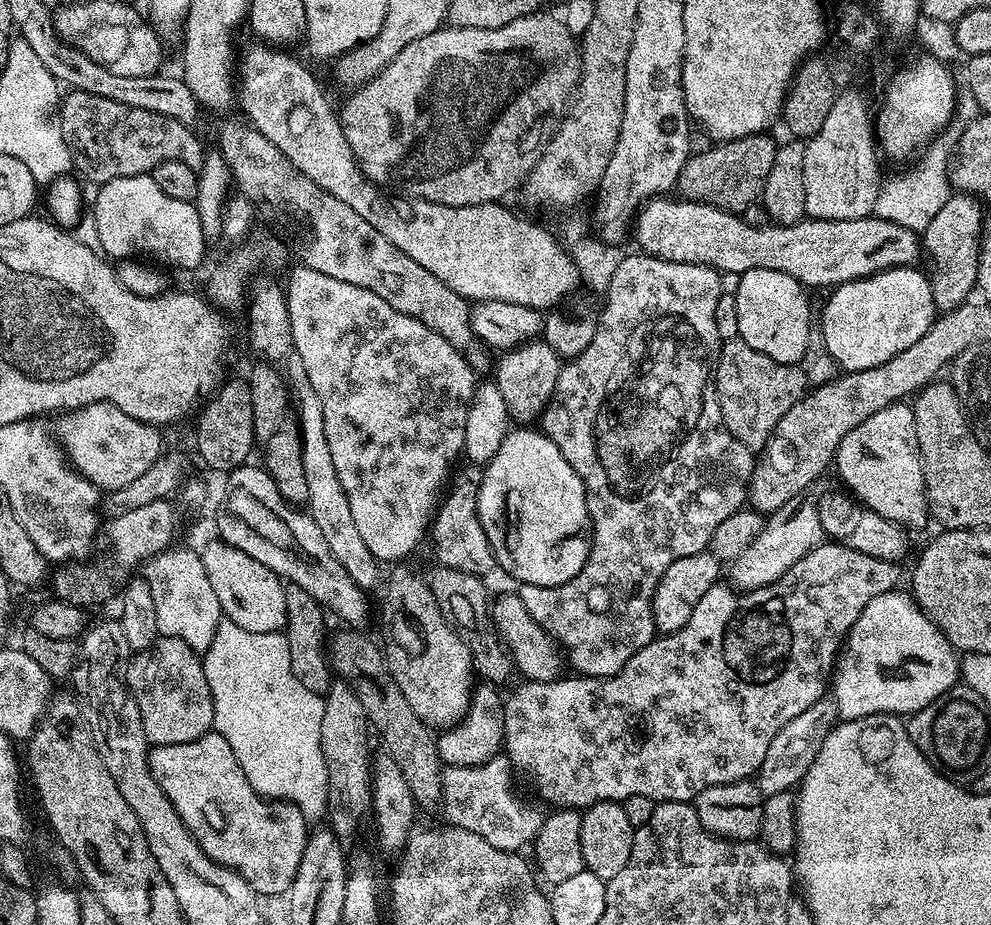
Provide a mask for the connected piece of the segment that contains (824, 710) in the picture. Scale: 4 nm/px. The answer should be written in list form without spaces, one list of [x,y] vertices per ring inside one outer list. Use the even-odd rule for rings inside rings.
[[[831,698],[814,702],[814,706],[810,706],[810,710],[802,710],[798,718],[790,718],[790,722],[786,722],[786,726],[782,726],[778,734],[774,734],[774,742],[770,742],[770,750],[766,750],[766,758],[762,758],[762,766],[754,777],[760,791],[769,796],[795,789],[804,779],[808,765],[812,763],[825,738],[832,733],[837,723],[836,702]]]

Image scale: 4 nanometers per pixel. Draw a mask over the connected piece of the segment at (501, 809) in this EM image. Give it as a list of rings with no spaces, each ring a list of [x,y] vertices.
[[[498,754],[478,766],[445,767],[440,777],[440,799],[444,816],[453,828],[470,830],[486,838],[498,850],[520,852],[523,844],[531,845],[542,826],[545,813],[532,804],[523,804],[512,785],[514,769],[507,755]]]

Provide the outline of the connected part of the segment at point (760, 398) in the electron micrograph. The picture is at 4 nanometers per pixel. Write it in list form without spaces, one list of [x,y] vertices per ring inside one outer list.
[[[739,338],[721,343],[714,379],[726,430],[730,430],[730,434],[754,454],[764,447],[782,414],[786,414],[794,402],[801,400],[809,387],[808,376],[800,364],[774,362],[774,358],[758,354],[754,346]]]

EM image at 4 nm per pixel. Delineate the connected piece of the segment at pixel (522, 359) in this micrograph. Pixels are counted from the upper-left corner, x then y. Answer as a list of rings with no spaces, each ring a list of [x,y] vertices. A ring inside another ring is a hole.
[[[537,338],[520,344],[516,348],[509,348],[499,353],[500,361],[495,361],[494,383],[498,390],[502,390],[502,399],[506,402],[509,417],[517,425],[528,426],[532,419],[539,417],[547,406],[549,398],[554,394],[554,386],[562,367],[562,361],[550,346],[544,344],[543,339]]]

